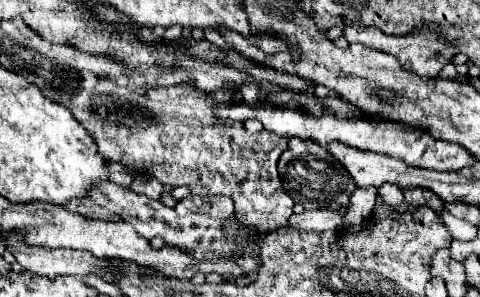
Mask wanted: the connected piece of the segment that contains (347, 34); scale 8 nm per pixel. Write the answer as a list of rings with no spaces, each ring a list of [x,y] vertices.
[[[349,25],[343,29],[343,37],[349,41],[349,43],[363,43],[371,49],[377,49],[377,51],[383,51],[383,53],[389,53],[393,57],[397,57],[401,69],[405,71],[413,71],[417,73],[419,77],[435,77],[445,63],[451,61],[451,57],[455,57],[459,51],[453,47],[453,45],[447,45],[443,41],[443,35],[437,33],[437,31],[431,31],[431,29],[421,29],[419,33],[413,33],[413,35],[407,35],[407,37],[391,37],[391,35],[385,35],[381,29],[377,27],[363,27],[363,25]]]

